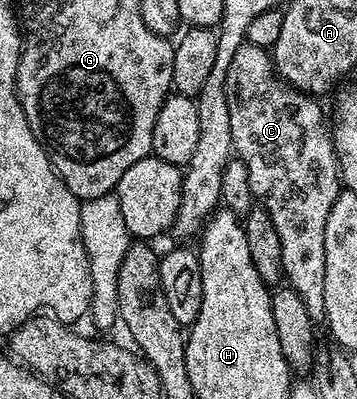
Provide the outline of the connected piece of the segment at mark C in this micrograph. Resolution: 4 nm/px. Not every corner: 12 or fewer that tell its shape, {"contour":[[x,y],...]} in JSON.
{"contour":[[244,44],[234,154],[276,224],[285,281],[325,323],[338,153],[309,94]]}

